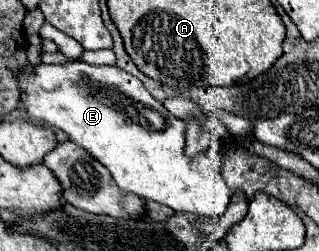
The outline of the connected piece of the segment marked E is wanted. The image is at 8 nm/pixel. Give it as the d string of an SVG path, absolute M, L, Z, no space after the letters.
M81 60L57 66L41 64L35 68L35 74L31 74L29 66L23 68L19 76L19 88L23 90L21 102L29 116L49 126L61 128L75 144L85 148L111 172L113 180L121 190L133 192L145 200L161 202L173 208L175 212L191 212L197 216L221 216L227 210L231 190L227 188L225 178L221 174L225 144L219 140L219 150L217 142L213 142L213 146L209 146L203 154L193 158L187 156L185 122L169 114L163 108L163 104L157 102L133 74L117 68L116 65L95 66L85 64Z

